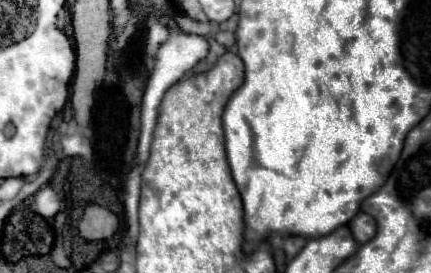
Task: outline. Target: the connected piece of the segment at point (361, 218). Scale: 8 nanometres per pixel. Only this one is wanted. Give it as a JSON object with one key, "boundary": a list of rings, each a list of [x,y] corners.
{"boundary":[[[359,213],[351,219],[349,229],[353,231],[353,237],[357,239],[357,243],[361,245],[361,243],[367,243],[375,235],[375,221],[367,213]]]}

